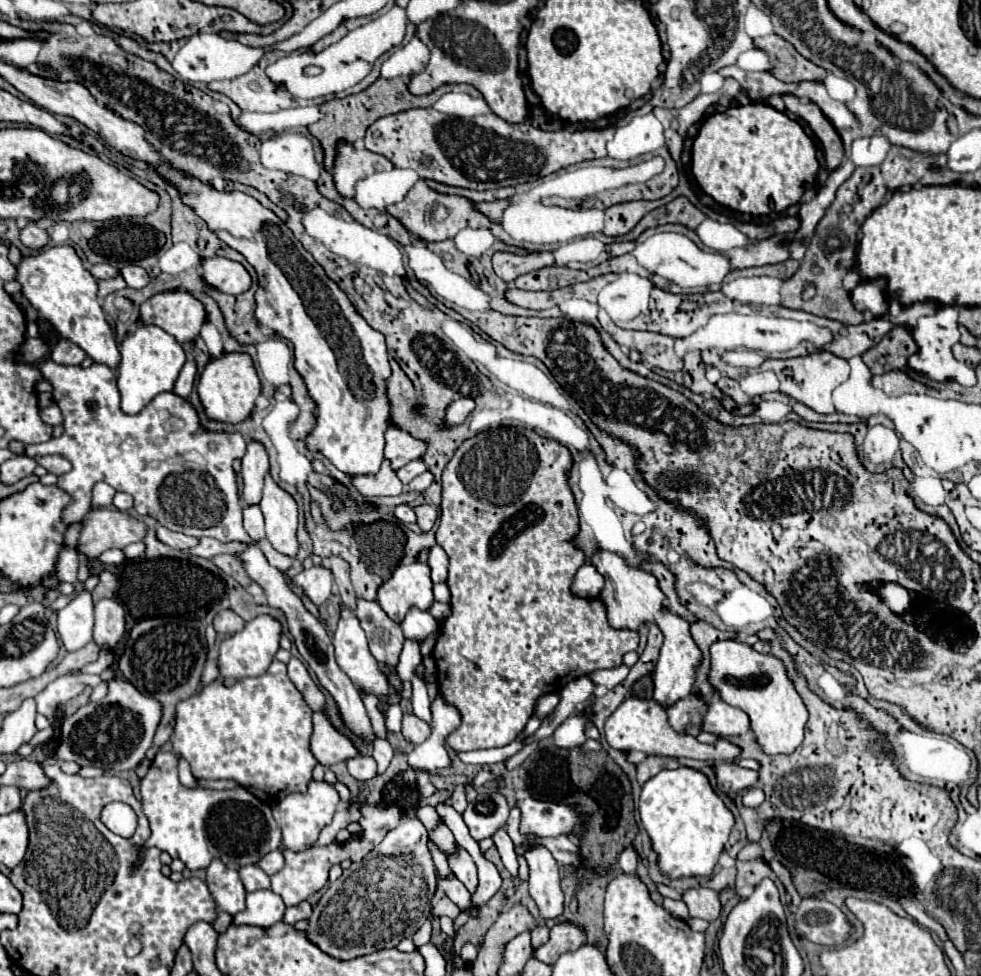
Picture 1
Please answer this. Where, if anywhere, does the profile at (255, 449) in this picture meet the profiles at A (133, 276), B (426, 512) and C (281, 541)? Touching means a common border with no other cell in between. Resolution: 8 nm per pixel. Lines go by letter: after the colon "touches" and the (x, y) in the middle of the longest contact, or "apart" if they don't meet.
A: apart
B: apart
C: touches (262, 486)

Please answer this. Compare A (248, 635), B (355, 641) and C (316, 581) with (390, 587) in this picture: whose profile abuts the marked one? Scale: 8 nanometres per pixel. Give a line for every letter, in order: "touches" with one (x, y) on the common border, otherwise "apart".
A: apart
B: apart
C: apart

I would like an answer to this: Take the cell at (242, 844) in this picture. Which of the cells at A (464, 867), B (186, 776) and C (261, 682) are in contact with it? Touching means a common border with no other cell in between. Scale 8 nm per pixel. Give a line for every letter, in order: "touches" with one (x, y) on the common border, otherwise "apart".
A: apart
B: touches (179, 778)
C: touches (248, 789)

